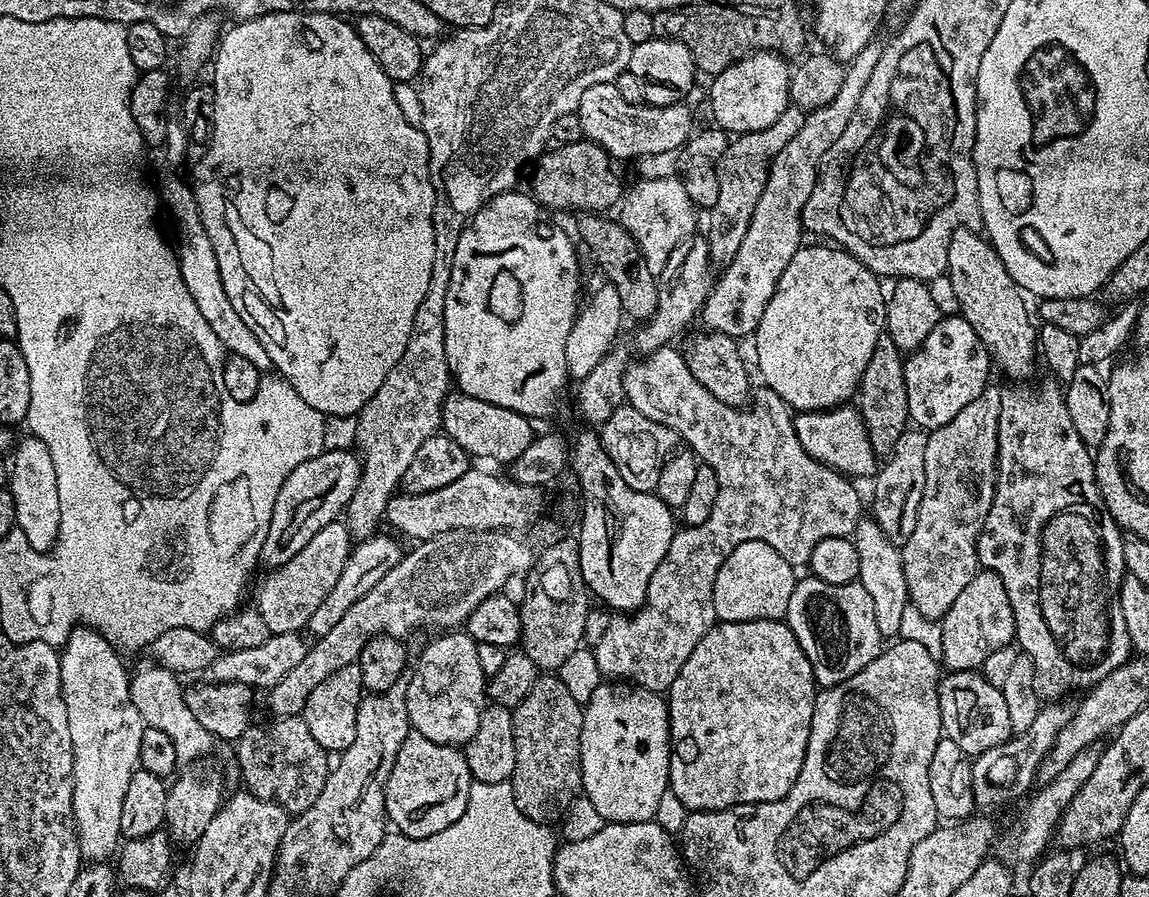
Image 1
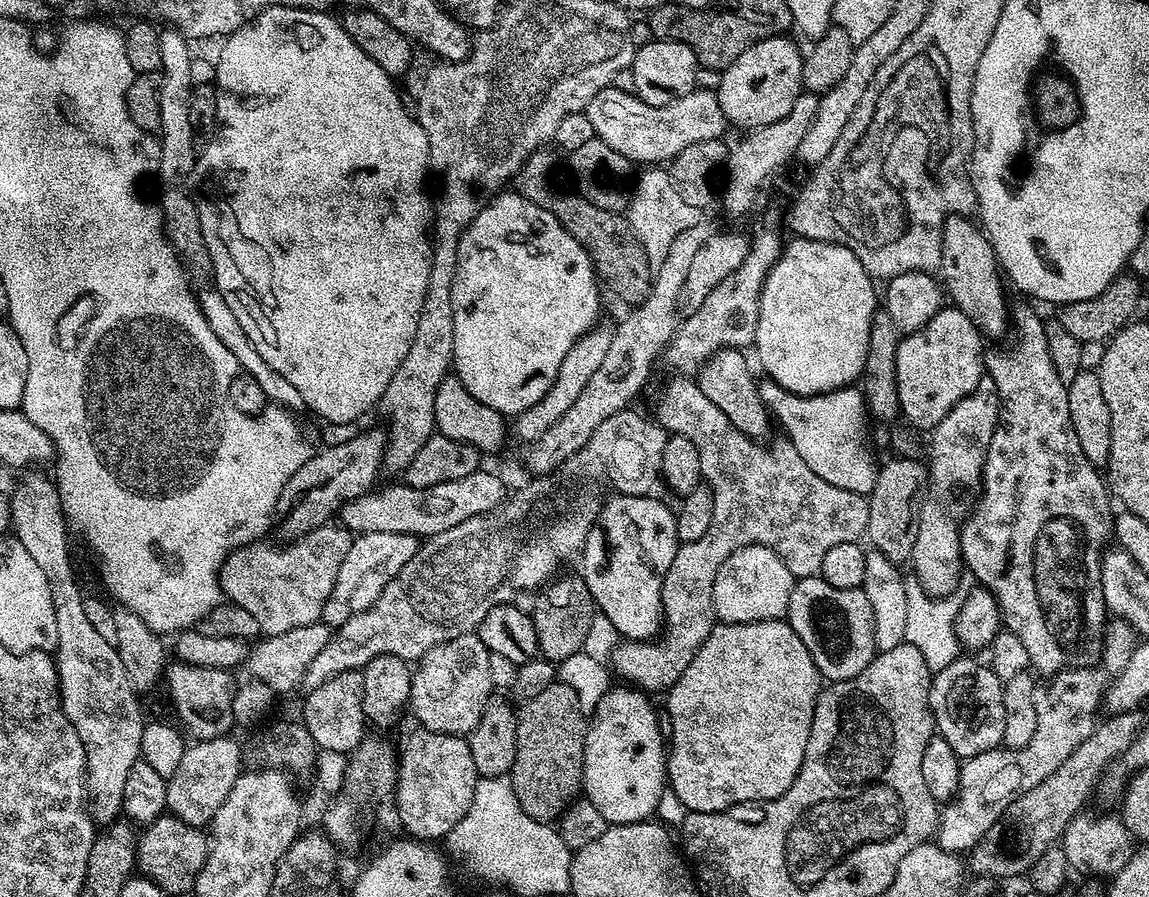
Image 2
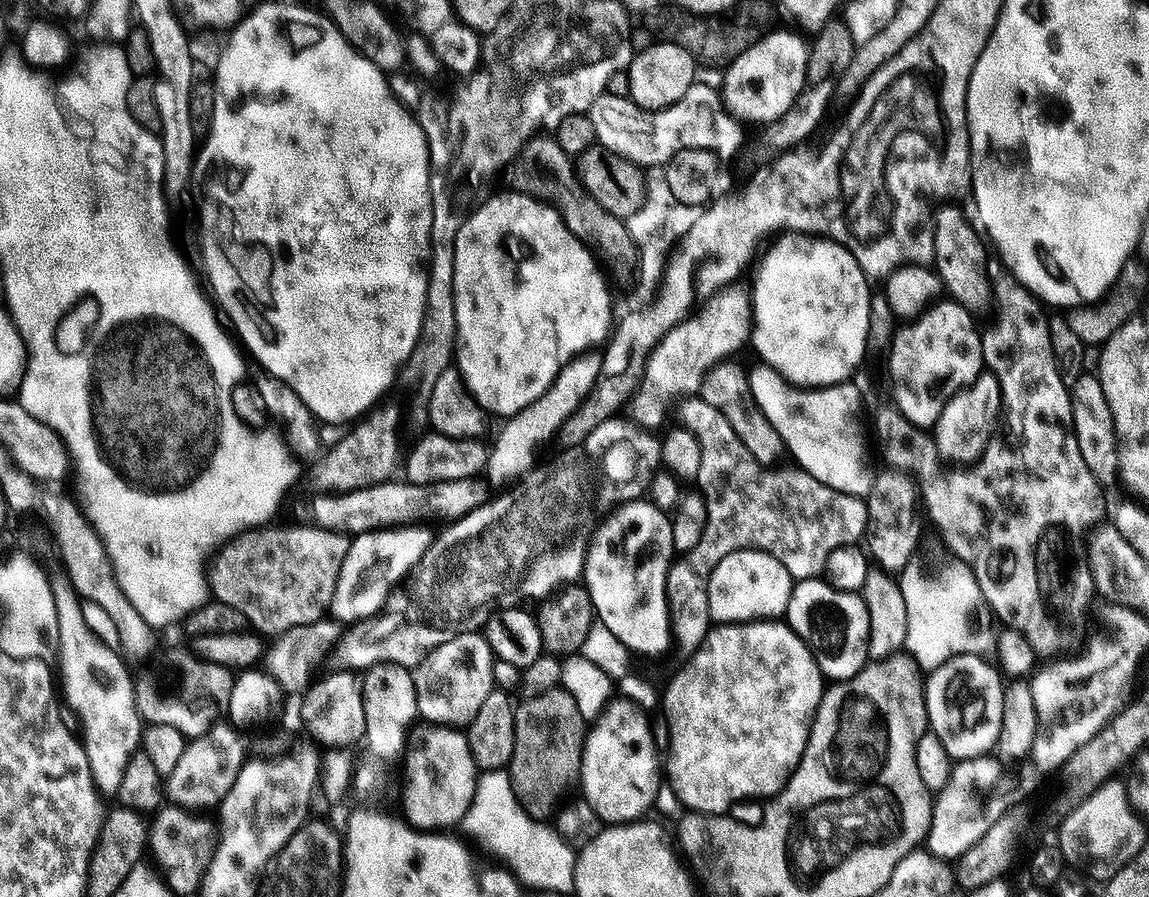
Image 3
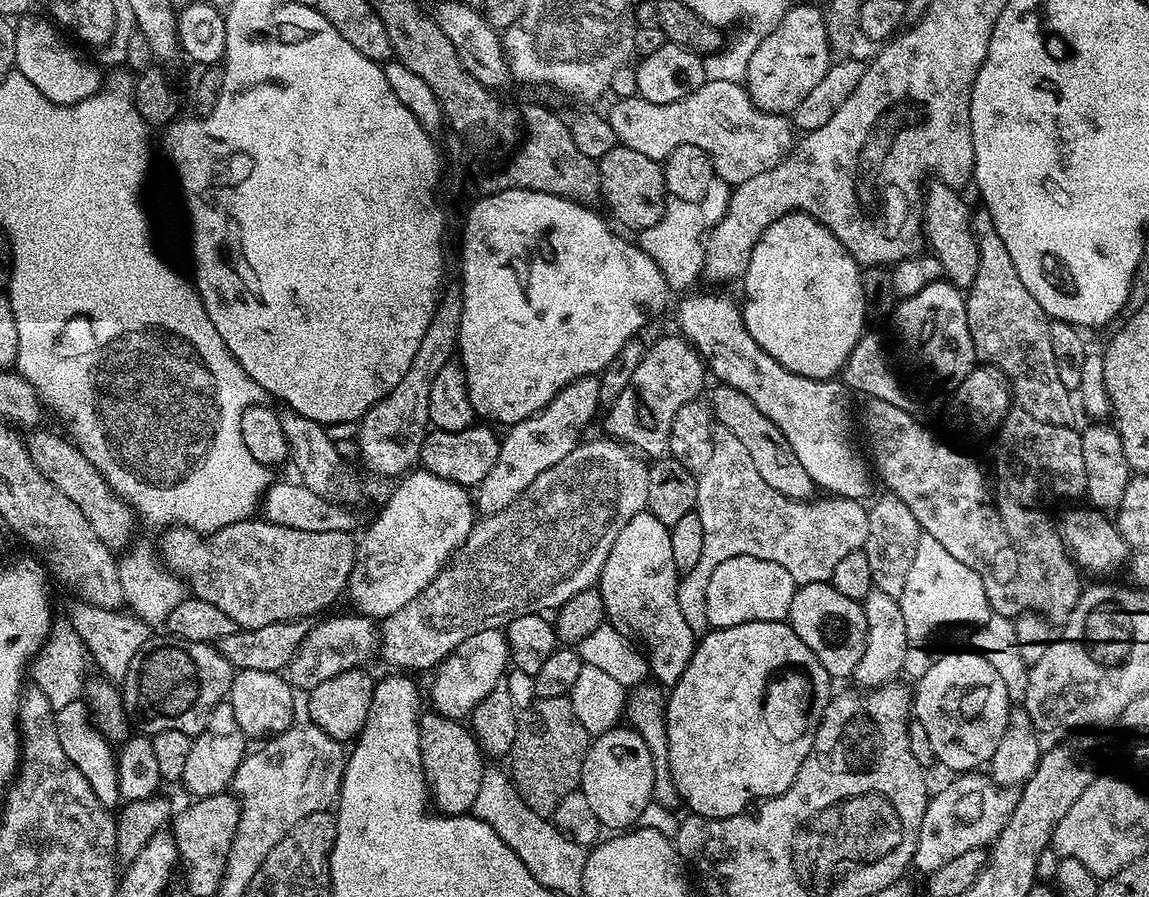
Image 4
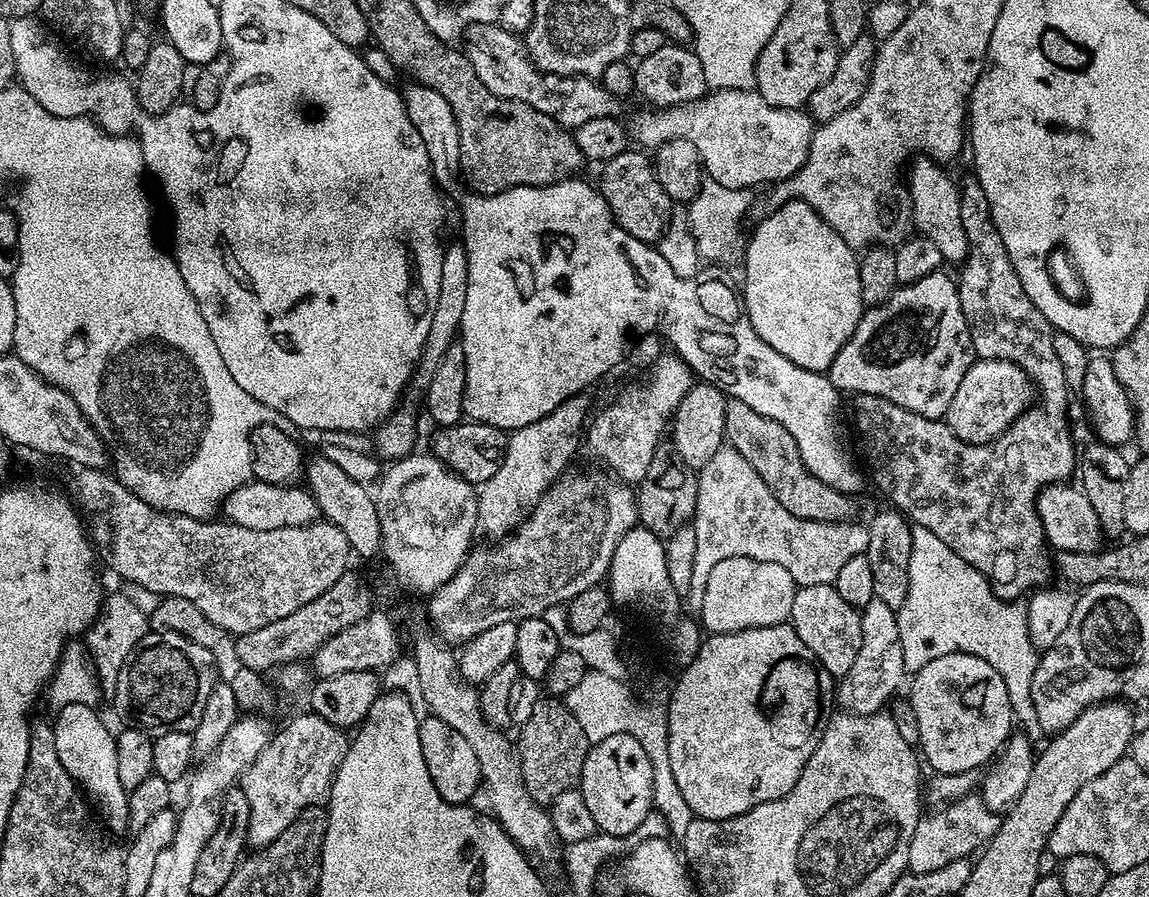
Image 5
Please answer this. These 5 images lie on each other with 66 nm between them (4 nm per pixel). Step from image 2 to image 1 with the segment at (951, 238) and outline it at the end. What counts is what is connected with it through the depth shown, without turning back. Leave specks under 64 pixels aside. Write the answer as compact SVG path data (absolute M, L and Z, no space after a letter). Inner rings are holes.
M971 228L954 230L950 238L947 280L953 298L960 303L959 315L974 326L974 334L988 348L991 363L995 367L997 364L1009 376L1009 381L1027 381L1036 364L1038 368L1038 328L1035 323L1032 325L1022 290L1012 281L1006 266L1002 266L1002 258L992 249L992 241Z

